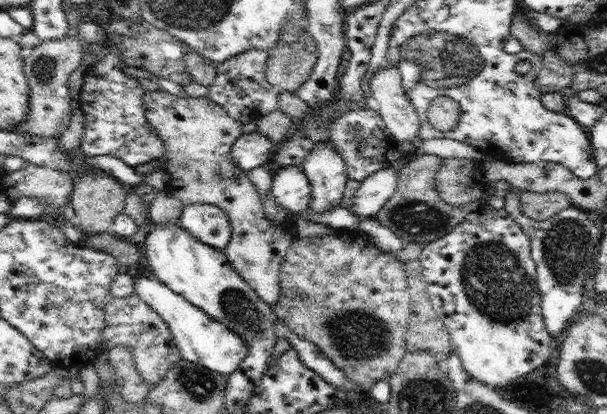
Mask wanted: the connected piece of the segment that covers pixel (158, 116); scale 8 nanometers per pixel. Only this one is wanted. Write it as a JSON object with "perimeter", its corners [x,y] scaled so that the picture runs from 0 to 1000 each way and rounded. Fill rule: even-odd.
{"perimeter":[[[269,217],[241,220],[237,254],[241,290],[273,353],[269,391],[270,413],[282,430],[273,449],[280,476],[295,481],[303,498],[346,490],[372,512],[381,539],[381,577],[369,601],[372,621],[428,722],[450,739],[461,717],[461,643],[481,589],[481,553],[466,556],[465,543],[455,546],[438,524],[409,413],[382,394],[382,353],[402,326],[400,300],[336,234],[300,239]]]}

